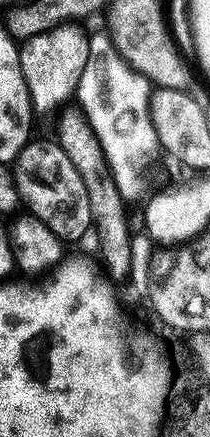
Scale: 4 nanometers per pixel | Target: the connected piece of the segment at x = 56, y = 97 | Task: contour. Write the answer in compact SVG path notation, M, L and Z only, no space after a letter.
M69 21L21 44L18 53L20 69L30 90L33 110L37 114L38 111L42 115L48 114L49 111L55 112L69 100L66 99L69 95L71 98L77 92L78 82L84 73L90 52L90 35L82 32L78 27L81 26Z

